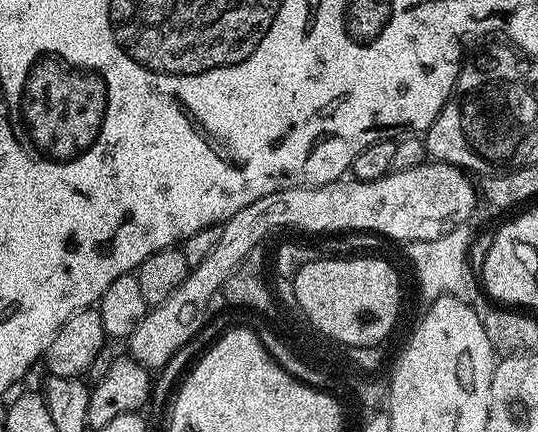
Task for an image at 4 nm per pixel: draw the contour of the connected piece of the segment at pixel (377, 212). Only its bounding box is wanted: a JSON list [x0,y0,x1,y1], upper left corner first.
[129,161,477,369]

